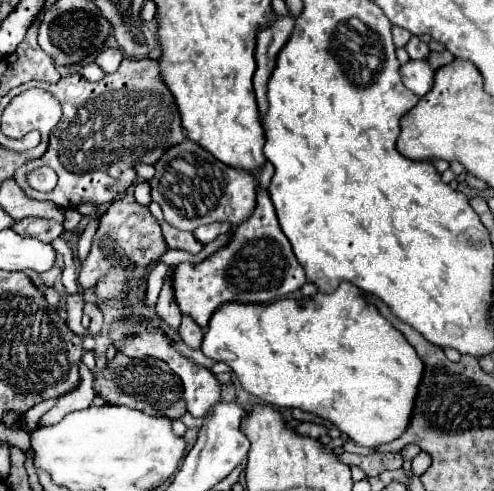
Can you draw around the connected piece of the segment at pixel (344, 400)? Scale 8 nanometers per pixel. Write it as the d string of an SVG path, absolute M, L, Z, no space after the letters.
M347 281L331 295L313 295L313 303L281 299L269 305L223 305L209 321L201 351L213 361L227 363L239 377L243 389L263 403L315 413L333 423L353 443L369 449L377 449L405 433L425 369L425 363L403 333L395 329L373 303L367 303L359 287Z

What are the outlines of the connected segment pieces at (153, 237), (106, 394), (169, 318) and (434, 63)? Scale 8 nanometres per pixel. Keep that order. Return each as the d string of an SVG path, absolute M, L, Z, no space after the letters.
M125 193L121 199L113 201L109 211L101 215L101 223L99 223L99 229L93 237L93 245L91 245L91 251L89 255L85 257L85 261L81 263L81 271L79 271L79 285L81 289L89 289L93 287L99 277L103 277L109 267L115 265L115 261L119 257L129 257L135 261L137 267L145 267L153 261L157 261L165 251L165 239L161 235L161 227L157 223L157 219L151 215L149 207L143 207L135 201L133 193Z
M117 353L115 359L107 361L105 369L95 373L93 389L105 403L125 405L129 409L143 411L145 415L163 415L169 419L179 419L187 411L179 377L163 361L157 361L153 357L133 361L131 357Z
M169 267L169 271L165 273L165 283L163 283L163 289L159 293L159 301L157 301L155 309L165 325L171 325L173 329L177 329L181 323L181 311L179 311L179 305L175 301L175 293L173 293L173 271L175 269Z
M433 51L433 53L429 55L429 59L427 59L427 61L429 61L429 65L437 71L439 67L443 67L443 65L451 63L453 59L455 59L455 55L453 55L453 53L449 53L449 51L443 51L443 53L435 53L435 51Z

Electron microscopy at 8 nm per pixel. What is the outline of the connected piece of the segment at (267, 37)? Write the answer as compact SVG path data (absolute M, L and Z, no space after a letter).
M277 17L267 29L257 31L257 51L255 51L255 61L257 61L257 71L253 75L253 87L255 87L255 99L259 107L259 117L263 121L267 113L267 101L265 101L265 89L267 81L275 69L275 61L283 45L293 33L293 23L295 17Z

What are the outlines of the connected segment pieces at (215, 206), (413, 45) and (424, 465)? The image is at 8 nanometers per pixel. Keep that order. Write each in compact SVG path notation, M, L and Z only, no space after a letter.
M191 139L181 141L165 151L157 161L155 175L149 179L151 199L161 205L165 221L181 231L195 231L201 225L215 221L229 221L239 225L255 209L255 179L245 169L233 169Z
M411 37L411 41L407 43L405 49L407 49L407 53L409 53L411 59L427 59L427 55L429 55L427 43L419 41L419 37Z
M421 451L415 459L413 459L413 473L415 475L423 475L427 469L429 469L429 465L431 465L431 455L429 453L425 453L425 451Z

